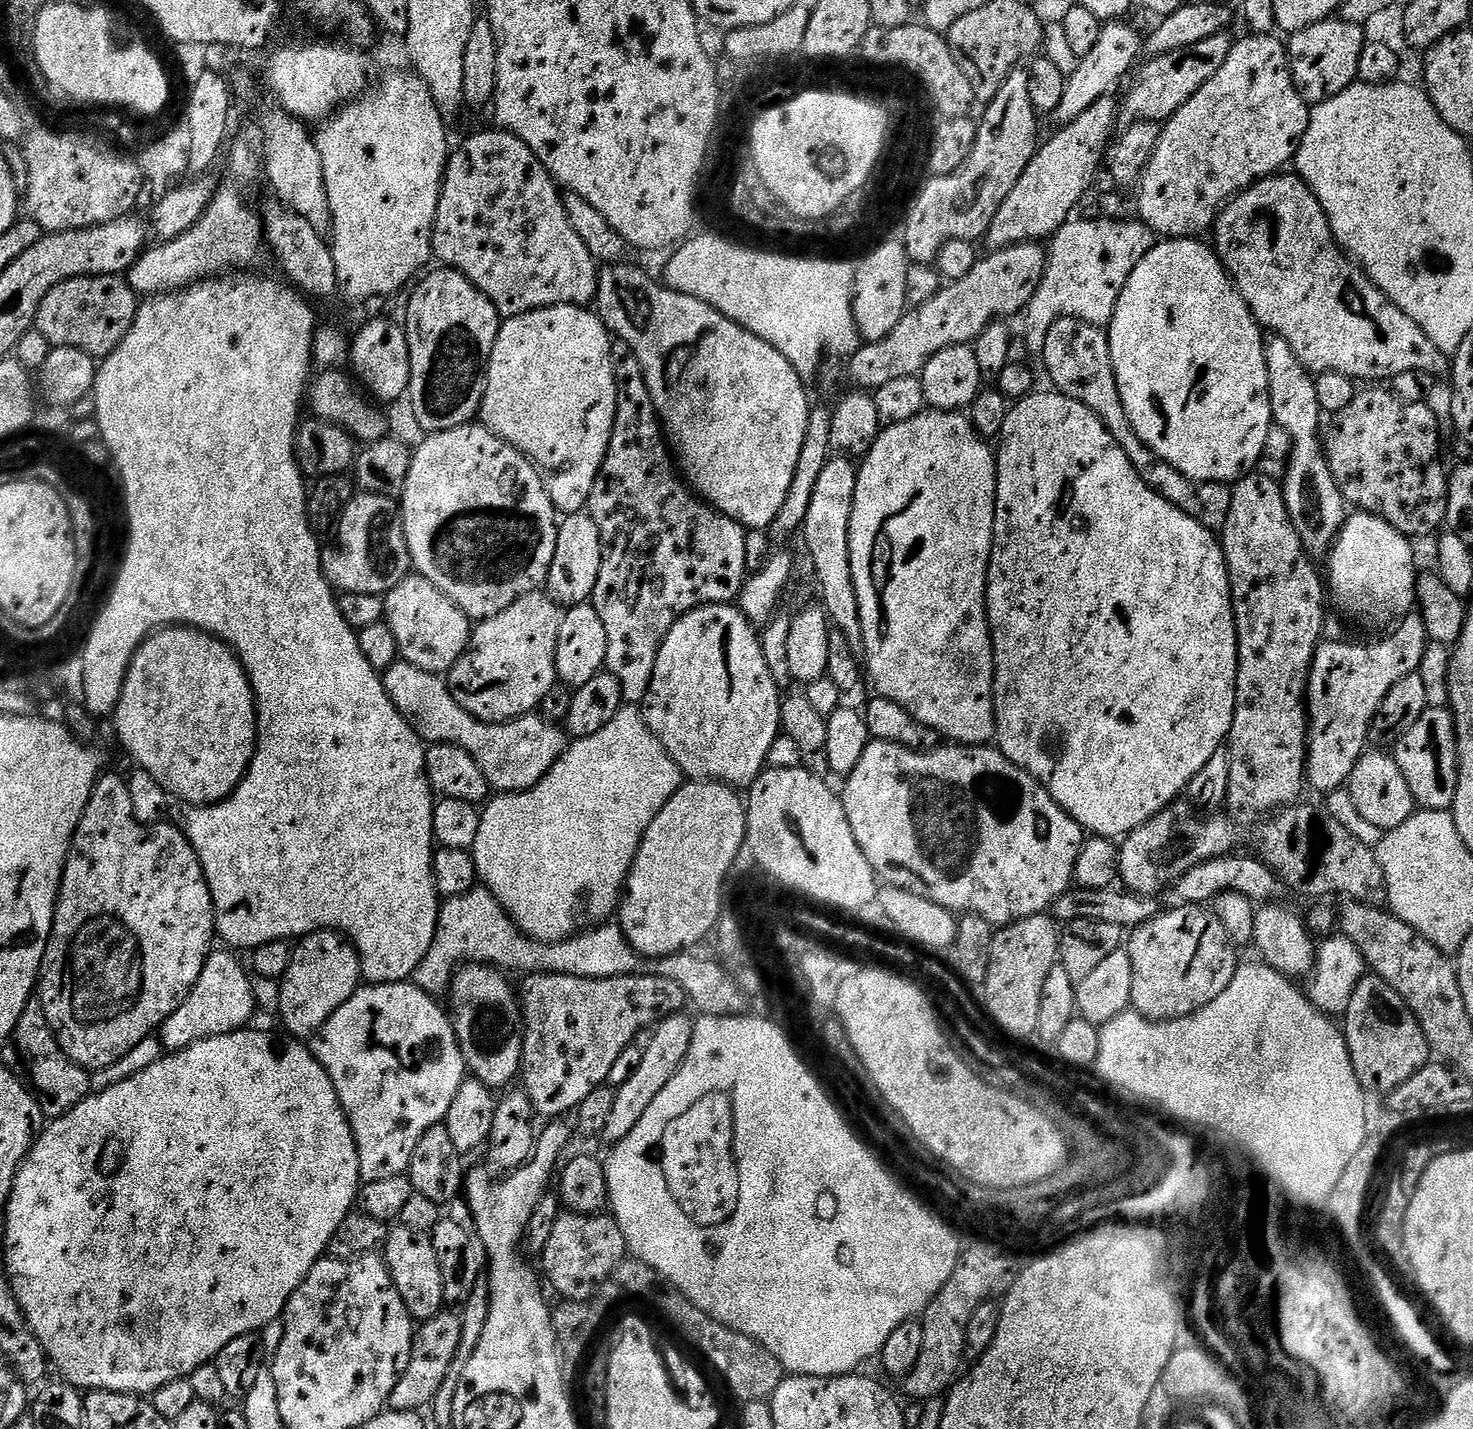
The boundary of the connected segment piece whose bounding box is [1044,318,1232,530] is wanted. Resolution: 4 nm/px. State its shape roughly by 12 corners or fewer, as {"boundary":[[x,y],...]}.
{"boundary":[[1054,320],[1051,387],[1098,412],[1149,488],[1213,530],[1231,489],[1157,462],[1128,426],[1103,327]]}

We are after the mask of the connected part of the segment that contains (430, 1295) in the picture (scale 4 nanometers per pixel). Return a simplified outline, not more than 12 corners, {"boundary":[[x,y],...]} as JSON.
{"boundary":[[392,1227],[383,1262],[413,1321],[445,1303],[429,1237]]}

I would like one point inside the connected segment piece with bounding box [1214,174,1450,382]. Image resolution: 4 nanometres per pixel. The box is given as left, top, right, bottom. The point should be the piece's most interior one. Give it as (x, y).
(1274, 241)

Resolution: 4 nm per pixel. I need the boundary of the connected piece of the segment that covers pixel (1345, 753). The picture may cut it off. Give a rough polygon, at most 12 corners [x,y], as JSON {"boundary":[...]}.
{"boundary":[[1419,615],[1385,640],[1317,644],[1306,784],[1331,794],[1366,751],[1394,682],[1429,638]]}

